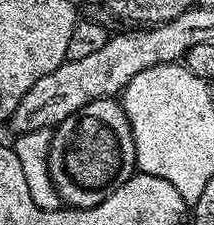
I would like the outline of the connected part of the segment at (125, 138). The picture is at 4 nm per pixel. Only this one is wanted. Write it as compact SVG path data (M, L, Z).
M115 97L94 99L92 103L83 107L74 121L61 123L54 128L47 164L55 186L54 194L60 195L67 202L64 204L71 209L86 209L103 203L105 197L109 197L117 188L126 185L136 174L137 168L135 166L135 138L122 102Z

